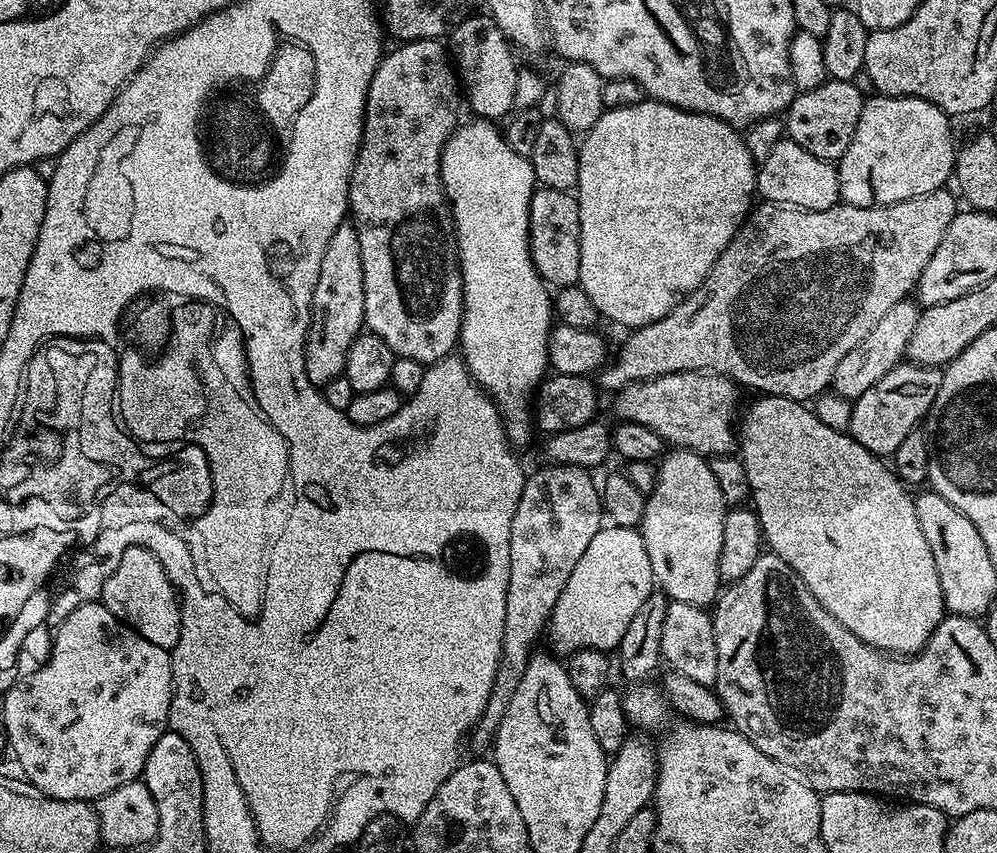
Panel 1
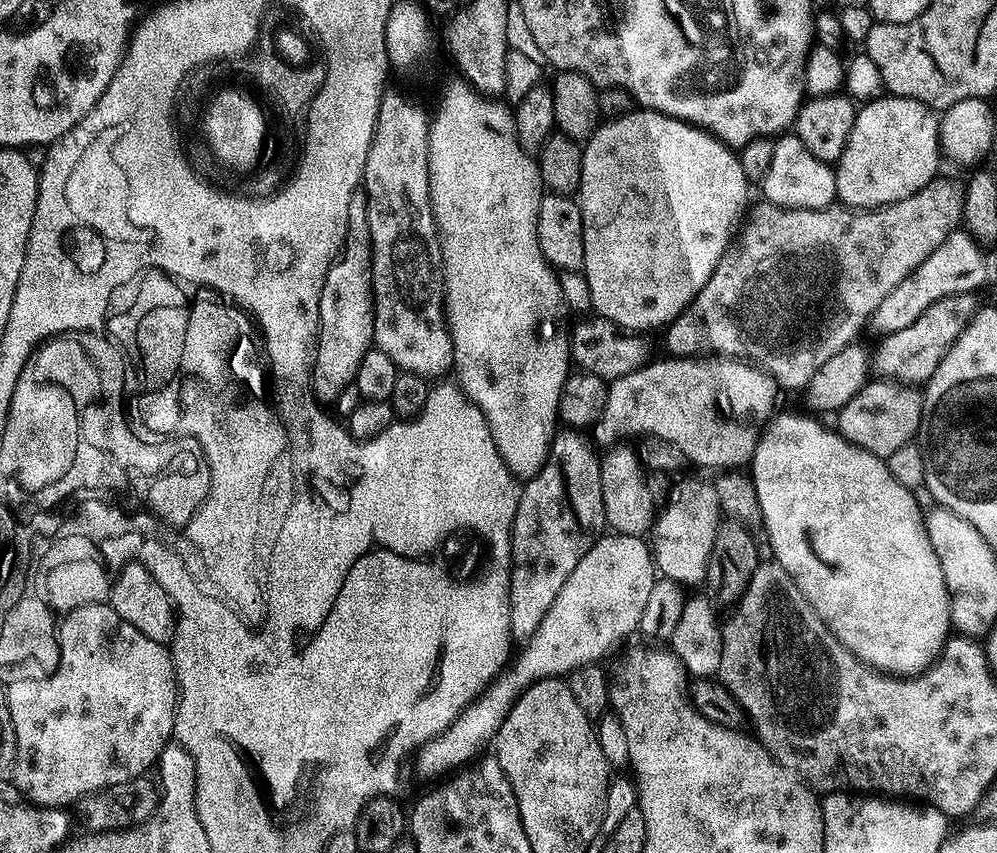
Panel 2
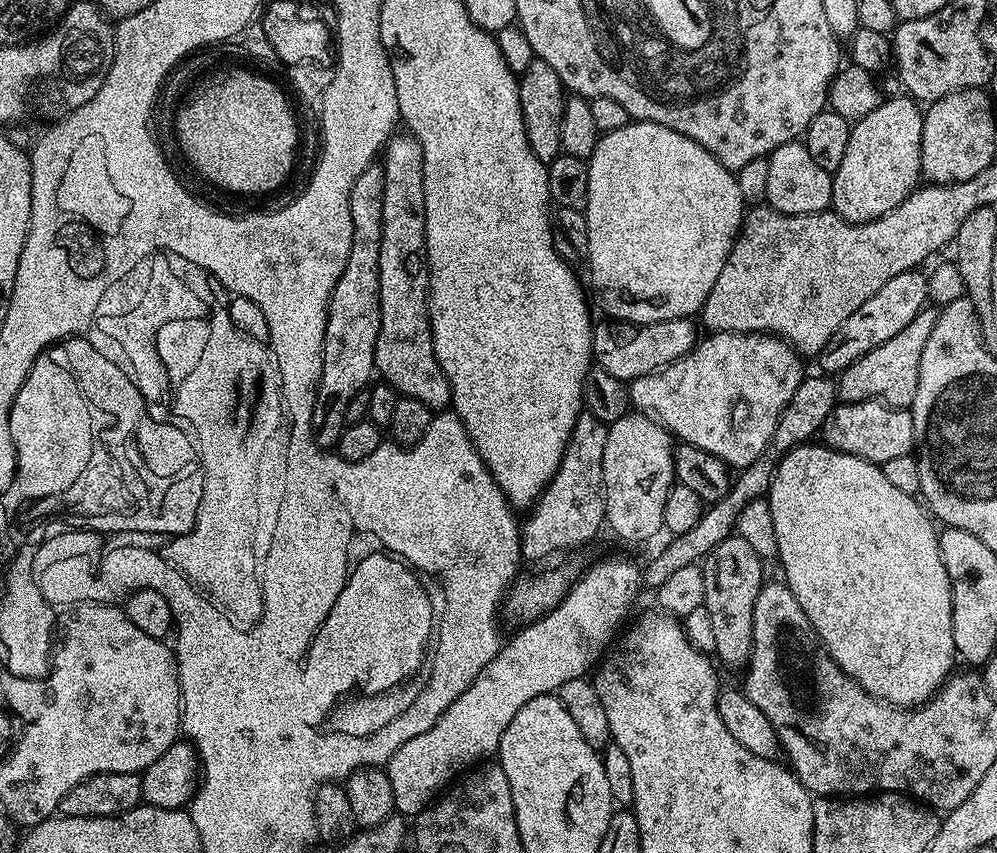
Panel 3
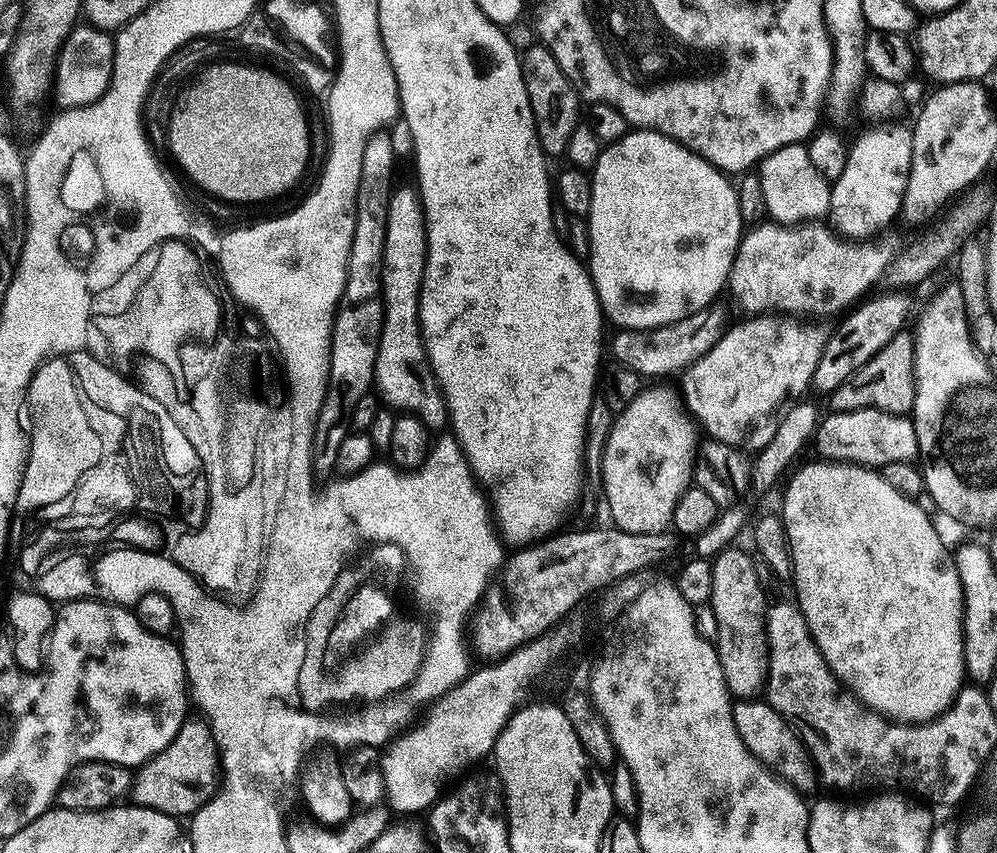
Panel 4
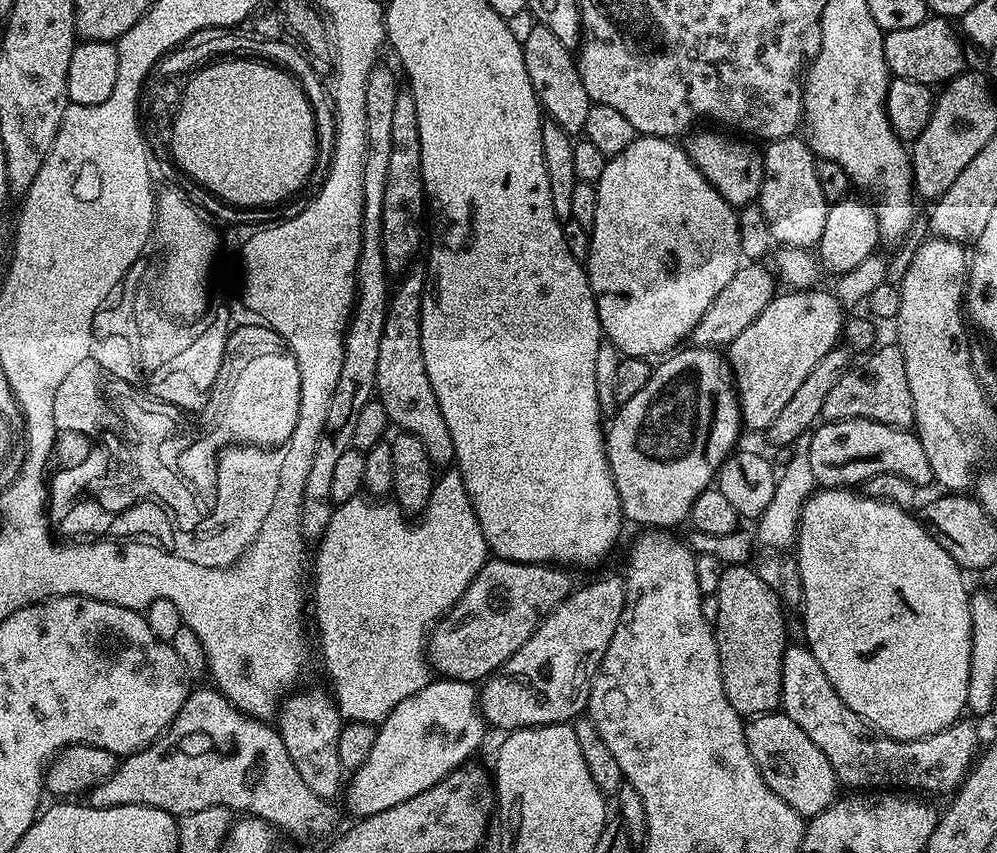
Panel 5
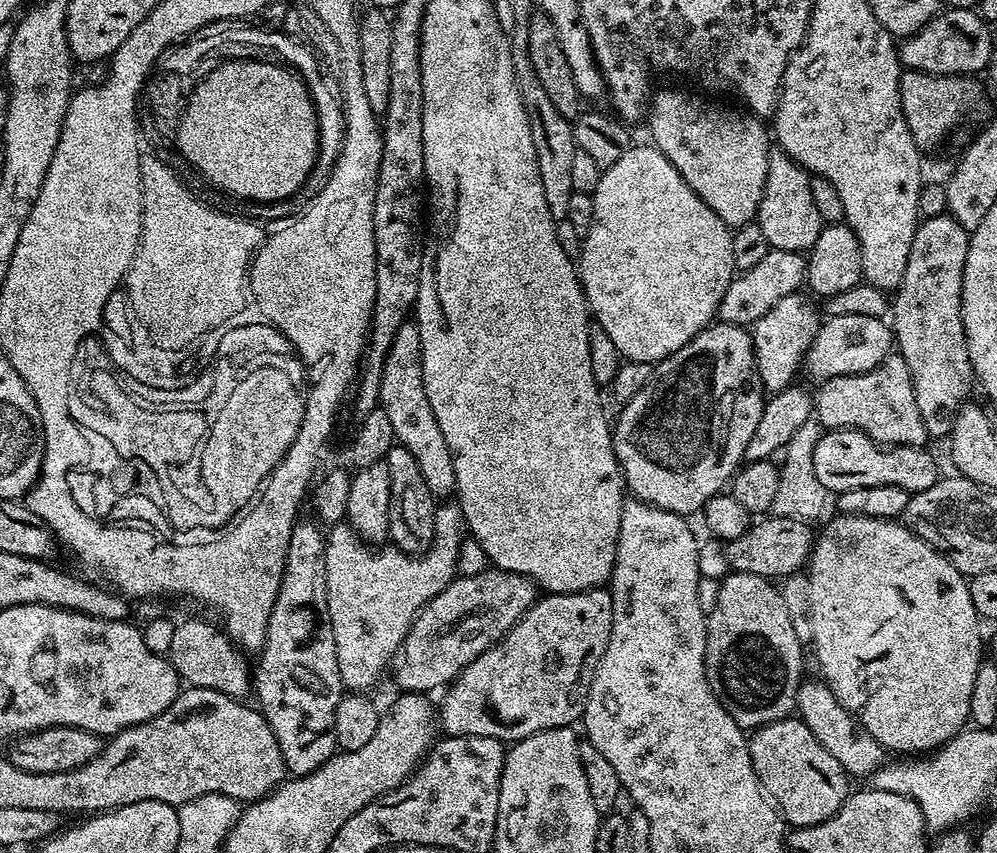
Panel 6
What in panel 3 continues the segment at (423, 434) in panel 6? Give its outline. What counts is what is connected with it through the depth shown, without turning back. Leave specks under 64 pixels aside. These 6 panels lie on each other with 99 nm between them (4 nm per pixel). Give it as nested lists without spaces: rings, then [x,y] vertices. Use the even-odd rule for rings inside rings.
[[[396,134],[389,139],[382,149],[382,163],[384,165],[384,177],[386,178],[386,190],[382,194],[382,254],[380,255],[380,329],[378,330],[378,342],[376,343],[376,367],[375,371],[382,375],[383,383],[395,388],[402,396],[409,396],[418,402],[422,402],[433,410],[444,410],[449,407],[452,399],[452,391],[448,385],[446,374],[442,366],[438,366],[434,354],[434,342],[432,341],[432,327],[428,317],[428,255],[426,254],[426,242],[424,241],[424,159],[422,158],[422,146],[415,136],[411,134]]]

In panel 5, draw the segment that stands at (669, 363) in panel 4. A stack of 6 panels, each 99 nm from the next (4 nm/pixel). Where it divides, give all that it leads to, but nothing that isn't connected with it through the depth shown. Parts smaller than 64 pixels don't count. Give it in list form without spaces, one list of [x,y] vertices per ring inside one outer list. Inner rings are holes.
[[[760,262],[745,263],[736,271],[734,278],[726,282],[724,289],[718,293],[718,298],[714,298],[706,314],[702,314],[698,326],[694,326],[690,340],[695,347],[723,349],[732,344],[734,338],[738,338],[738,334],[742,334],[742,330],[746,330],[746,326],[750,326],[754,318],[758,318],[758,314],[762,314],[762,310],[766,310],[772,297],[777,295],[778,281],[767,267],[763,268],[764,266]]]

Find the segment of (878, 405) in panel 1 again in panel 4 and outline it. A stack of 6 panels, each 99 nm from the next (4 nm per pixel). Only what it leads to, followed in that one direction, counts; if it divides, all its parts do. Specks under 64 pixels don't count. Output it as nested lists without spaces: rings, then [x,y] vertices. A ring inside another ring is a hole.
[[[877,408],[832,412],[821,419],[814,433],[817,457],[838,464],[862,464],[879,470],[890,462],[915,461],[920,456],[918,438],[908,416],[895,416]]]

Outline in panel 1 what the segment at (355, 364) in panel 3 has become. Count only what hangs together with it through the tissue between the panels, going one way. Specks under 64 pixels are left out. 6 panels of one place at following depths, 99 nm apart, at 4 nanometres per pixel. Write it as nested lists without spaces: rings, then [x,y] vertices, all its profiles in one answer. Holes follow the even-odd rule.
[[[345,222],[334,230],[334,238],[330,238],[330,246],[326,246],[326,254],[322,254],[322,270],[318,270],[318,286],[314,286],[308,337],[304,340],[304,369],[312,384],[323,386],[344,375],[346,356],[366,328],[365,310],[362,246],[355,223]]]

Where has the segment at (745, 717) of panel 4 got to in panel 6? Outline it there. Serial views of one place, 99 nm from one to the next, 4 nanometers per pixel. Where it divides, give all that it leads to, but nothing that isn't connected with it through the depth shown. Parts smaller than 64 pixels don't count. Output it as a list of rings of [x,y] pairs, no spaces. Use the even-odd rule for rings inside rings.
[[[799,718],[770,722],[765,728],[755,729],[748,749],[760,785],[792,828],[809,828],[826,822],[850,795],[848,773]]]

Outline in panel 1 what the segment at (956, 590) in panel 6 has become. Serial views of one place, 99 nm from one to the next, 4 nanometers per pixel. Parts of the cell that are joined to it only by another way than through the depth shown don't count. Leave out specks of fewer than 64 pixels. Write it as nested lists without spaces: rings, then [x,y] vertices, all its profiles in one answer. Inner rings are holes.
[[[767,394],[756,399],[760,400],[754,401],[749,406],[748,413],[745,416],[743,413],[742,416],[742,427],[738,432],[738,455],[746,466],[746,478],[752,487],[750,500],[754,505],[756,516],[760,519],[763,543],[767,547],[768,544],[772,547],[769,548],[771,555],[782,558],[782,562],[786,562],[786,566],[790,566],[794,574],[798,574],[798,578],[806,582],[810,594],[814,594],[820,605],[830,614],[834,614],[834,618],[838,618],[838,622],[842,622],[842,626],[846,626],[850,634],[862,638],[862,642],[870,646],[881,648],[884,652],[893,654],[919,652],[924,643],[935,634],[937,626],[946,615],[946,609],[942,586],[938,582],[938,570],[934,566],[934,554],[930,554],[930,542],[926,542],[926,534],[922,534],[913,493],[908,493],[911,491],[904,481],[881,457],[866,450],[866,446],[862,446],[855,438],[849,436],[847,431],[830,430],[830,426],[819,420],[807,403]]]

